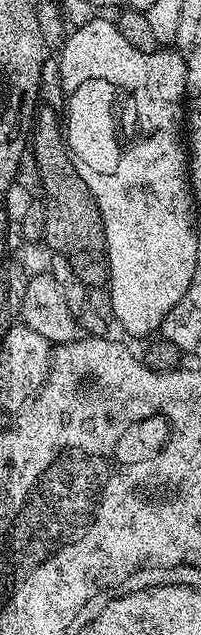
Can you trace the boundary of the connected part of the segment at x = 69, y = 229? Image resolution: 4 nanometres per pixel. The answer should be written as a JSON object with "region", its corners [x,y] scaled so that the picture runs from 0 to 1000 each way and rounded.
{"region":[[[209,167],[184,172],[194,184],[184,209],[184,236],[194,258],[229,282],[234,301],[249,304],[249,332],[234,335],[234,370],[249,384],[303,392],[388,392],[433,400],[488,400],[512,395],[527,370],[507,361],[498,331],[443,296],[413,296],[408,287],[373,277],[348,254],[313,241],[294,213],[308,206],[274,206],[289,197],[274,187],[299,181],[269,167]]]}

